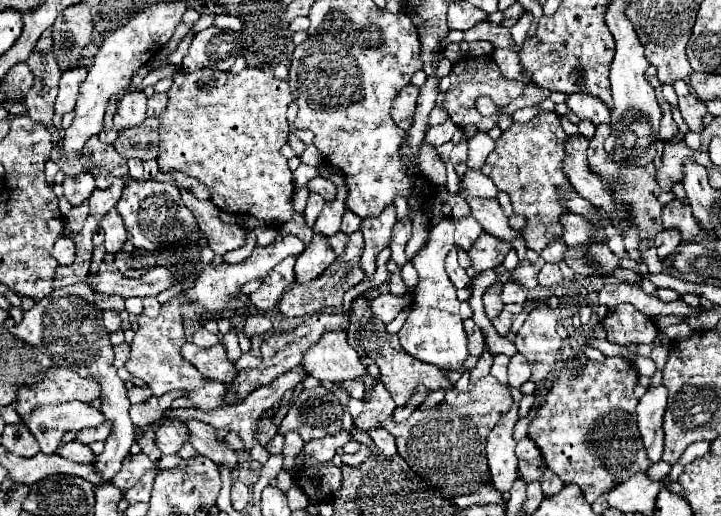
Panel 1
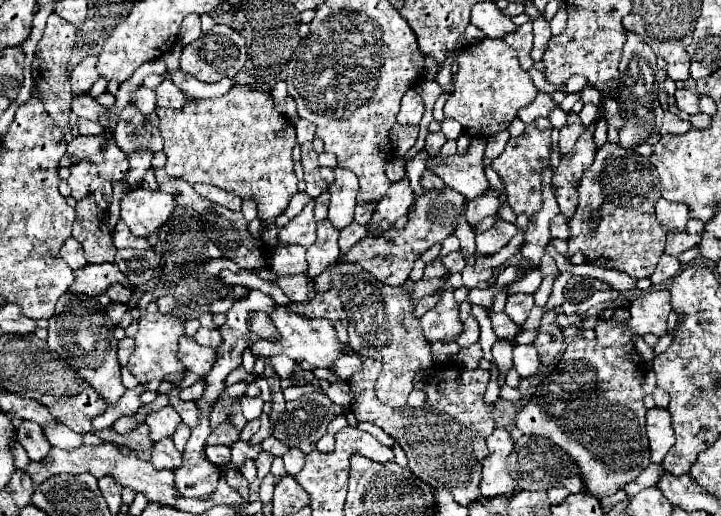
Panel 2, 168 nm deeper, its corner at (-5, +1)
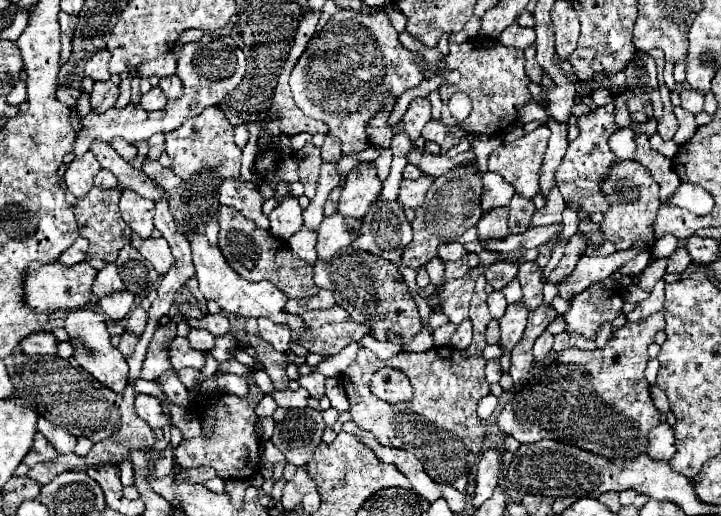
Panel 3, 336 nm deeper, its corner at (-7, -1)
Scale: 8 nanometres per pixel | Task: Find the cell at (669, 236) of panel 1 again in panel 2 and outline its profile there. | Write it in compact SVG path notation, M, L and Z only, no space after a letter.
M664 252L664 254L660 256L658 266L656 266L654 274L650 276L650 280L652 280L654 286L660 286L664 280L676 276L678 272L680 272L680 260L678 260L676 256L668 256L668 254Z

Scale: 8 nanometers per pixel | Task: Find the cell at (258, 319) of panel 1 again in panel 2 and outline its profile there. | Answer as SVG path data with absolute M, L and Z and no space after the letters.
M256 312L256 314L250 318L250 330L252 330L256 336L264 338L264 340L276 340L276 338L278 338L276 326L272 324L270 316L264 314L264 312Z

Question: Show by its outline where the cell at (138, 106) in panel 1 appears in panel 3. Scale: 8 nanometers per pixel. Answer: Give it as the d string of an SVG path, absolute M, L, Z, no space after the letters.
M152 88L148 94L142 96L140 104L142 104L144 110L154 112L154 110L162 110L162 108L166 106L166 100L168 100L168 98L164 96L164 92L162 92L160 88Z

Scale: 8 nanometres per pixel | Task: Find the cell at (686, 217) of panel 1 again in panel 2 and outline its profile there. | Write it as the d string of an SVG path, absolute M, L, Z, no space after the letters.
M670 232L668 242L666 242L666 252L672 256L680 256L684 250L692 248L694 244L698 244L702 238L702 232L698 234L690 234L690 232Z

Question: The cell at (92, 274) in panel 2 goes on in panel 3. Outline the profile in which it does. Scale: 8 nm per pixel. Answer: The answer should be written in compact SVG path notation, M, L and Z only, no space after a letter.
M58 260L50 264L30 262L22 276L24 300L38 314L52 314L58 310L78 310L90 302L90 288L94 284L94 278L96 278L96 270L92 270L92 266L86 262L74 264L70 268L60 264Z

